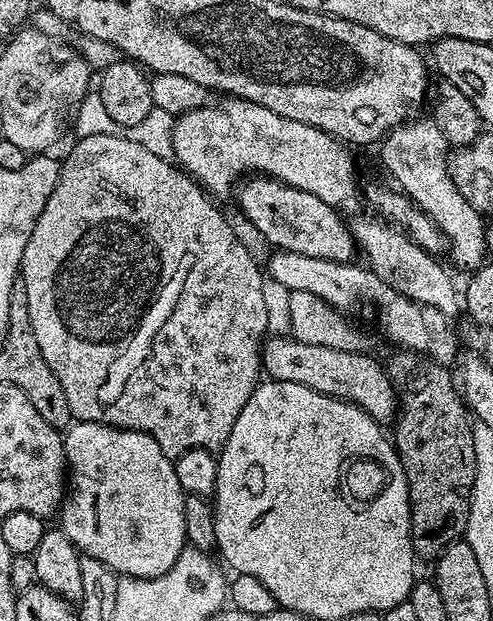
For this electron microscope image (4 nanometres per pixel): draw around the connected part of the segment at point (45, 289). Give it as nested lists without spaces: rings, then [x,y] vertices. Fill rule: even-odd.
[[[93,135],[87,138],[80,138],[73,142],[74,146],[70,149],[66,161],[61,162],[62,170],[56,179],[56,187],[52,195],[48,195],[48,203],[44,203],[44,211],[40,211],[40,219],[36,219],[36,227],[32,227],[32,235],[28,235],[28,243],[24,247],[24,255],[20,266],[20,284],[28,295],[28,319],[32,319],[32,331],[36,335],[36,343],[40,343],[40,352],[43,353],[48,367],[52,367],[52,375],[60,379],[60,387],[64,387],[64,395],[68,399],[71,418],[79,421],[91,421],[92,423],[104,423],[117,429],[131,429],[152,435],[156,443],[160,443],[160,451],[164,451],[166,456],[173,459],[184,455],[184,451],[193,449],[208,449],[211,451],[221,450],[222,444],[232,435],[232,426],[236,423],[240,411],[244,411],[244,403],[252,399],[255,389],[260,384],[262,371],[262,343],[267,336],[268,313],[265,311],[262,281],[264,273],[260,270],[259,262],[254,261],[253,257],[248,255],[244,244],[232,235],[232,230],[228,227],[227,220],[221,208],[217,209],[215,202],[211,200],[205,189],[183,171],[173,160],[166,160],[158,155],[152,155],[147,148],[129,139],[117,137],[116,135]]]

